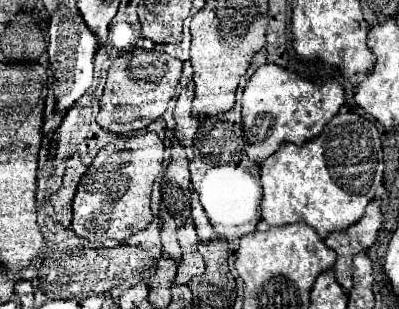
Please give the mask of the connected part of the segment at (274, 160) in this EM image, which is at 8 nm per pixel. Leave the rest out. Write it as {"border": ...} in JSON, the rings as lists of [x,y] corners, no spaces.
{"border":[[[343,106],[317,138],[301,146],[283,142],[283,146],[261,164],[261,218],[269,226],[305,220],[325,238],[329,232],[345,230],[363,216],[381,178],[383,148],[377,124],[349,106]]]}

